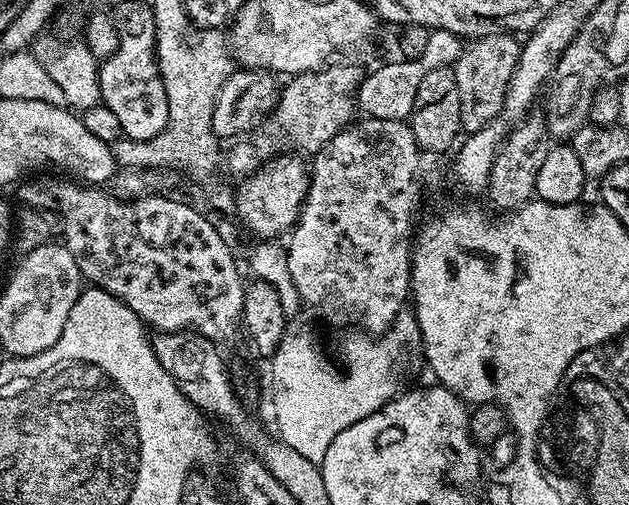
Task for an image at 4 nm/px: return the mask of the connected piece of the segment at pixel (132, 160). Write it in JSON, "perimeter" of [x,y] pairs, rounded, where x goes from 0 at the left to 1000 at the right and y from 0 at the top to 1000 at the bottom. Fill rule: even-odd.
{"perimeter":[[[269,208],[269,242],[262,250],[261,259],[253,267],[242,271],[240,277],[213,279],[208,273],[192,269],[180,279],[175,287],[181,323],[192,335],[224,335],[237,337],[235,333],[283,333],[299,341],[305,350],[318,356],[328,345],[337,343],[347,329],[351,331],[356,301],[350,297],[353,289],[350,275],[339,261],[337,250],[339,214],[315,218],[308,226],[299,220],[281,220],[277,208]]]}

